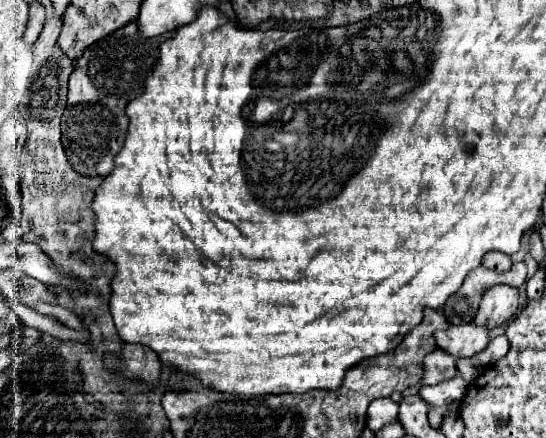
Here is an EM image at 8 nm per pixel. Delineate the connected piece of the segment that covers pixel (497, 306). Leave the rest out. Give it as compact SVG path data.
M496 285L486 291L482 297L480 309L474 317L474 323L480 327L494 329L510 321L518 311L518 289L508 285Z

